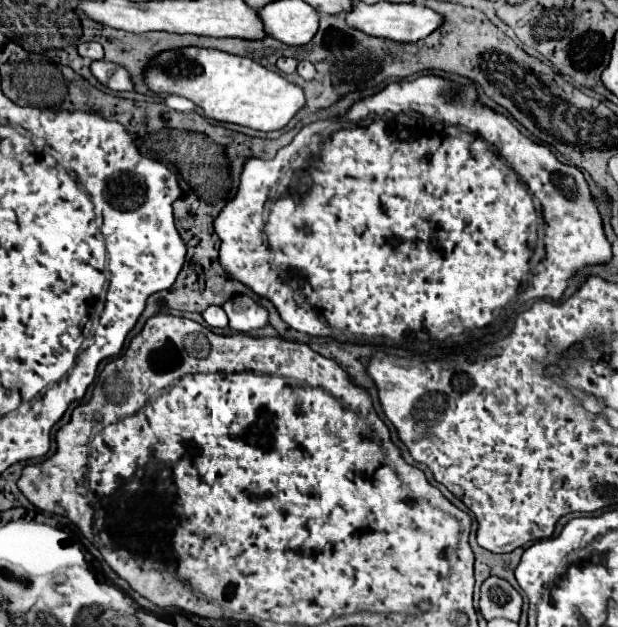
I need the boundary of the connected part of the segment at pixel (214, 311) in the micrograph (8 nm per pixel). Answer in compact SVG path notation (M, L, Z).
M217 305L207 307L207 309L203 311L203 319L207 321L209 327L215 327L215 329L227 327L227 313L225 313L221 307L217 307Z

